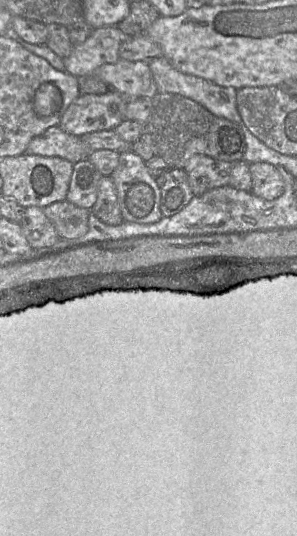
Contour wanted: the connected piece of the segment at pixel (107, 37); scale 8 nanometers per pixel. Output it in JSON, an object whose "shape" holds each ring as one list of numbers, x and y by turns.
{"shape":[[117,26,93,29,83,43,73,45,70,55,63,58,65,71,75,77,91,76,99,66,116,63,123,37]]}

